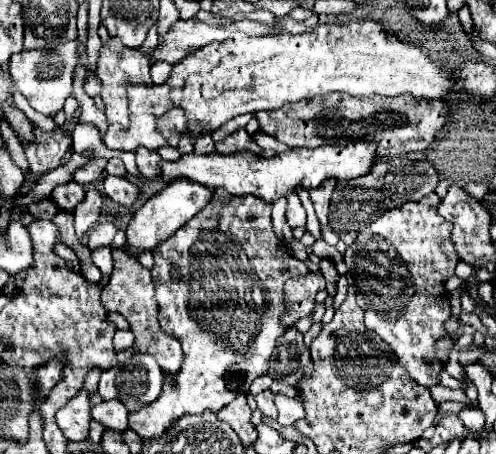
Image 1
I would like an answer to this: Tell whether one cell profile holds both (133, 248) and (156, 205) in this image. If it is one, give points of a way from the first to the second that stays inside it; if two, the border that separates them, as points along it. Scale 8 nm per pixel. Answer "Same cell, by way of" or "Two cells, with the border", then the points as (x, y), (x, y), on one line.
Same cell, by way of (154, 219)

